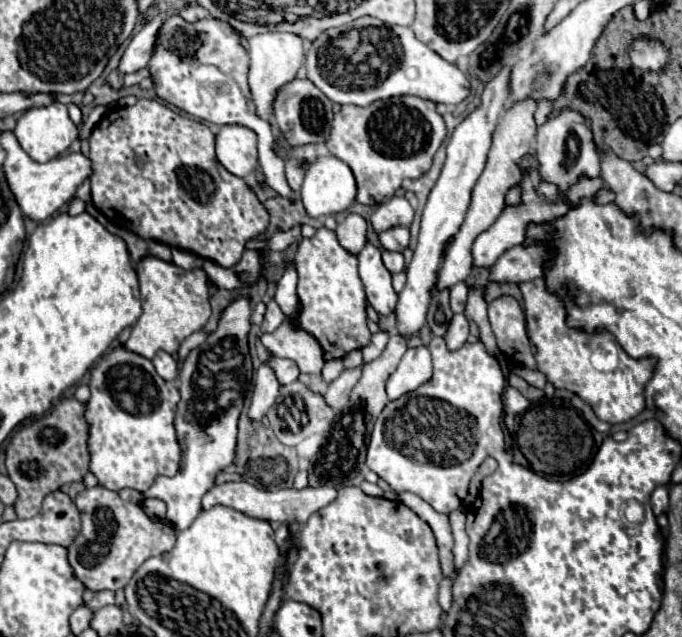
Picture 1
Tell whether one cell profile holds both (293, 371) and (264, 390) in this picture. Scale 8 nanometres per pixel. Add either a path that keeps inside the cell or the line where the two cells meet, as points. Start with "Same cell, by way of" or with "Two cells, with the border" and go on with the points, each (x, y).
Two cells, with the border (268, 359), (270, 360), (270, 365), (272, 365), (273, 370), (275, 371), (275, 376), (277, 377), (277, 380), (279, 380), (279, 384), (282, 385)

